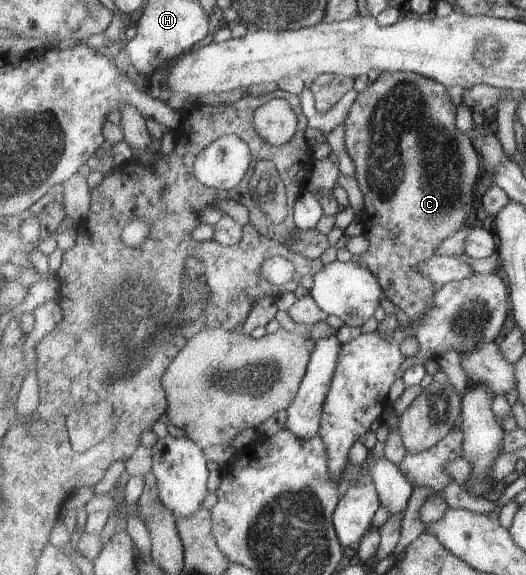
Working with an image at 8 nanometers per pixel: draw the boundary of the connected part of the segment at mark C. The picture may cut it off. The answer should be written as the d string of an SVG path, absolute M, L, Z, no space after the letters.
M404 71L395 73L385 72L369 88L359 94L344 124L346 149L355 163L356 181L364 194L365 212L367 212L367 218L363 220L365 222L365 236L367 236L368 240L371 240L369 251L365 252L362 256L355 256L353 260L357 263L359 262L358 264L361 264L361 266L366 266L370 272L373 272L378 277L388 300L403 310L413 321L424 317L434 302L437 292L435 284L418 270L418 265L424 259L434 257L444 240L459 232L463 224L467 222L467 218L469 218L469 214L473 210L473 197L475 195L477 181L480 180L480 176L483 174L482 156L476 150L472 138L467 136L468 134L460 132L459 128L455 126L455 120L457 120L457 101L451 100L449 90L447 89L448 87L442 83L436 82L431 78L423 77L421 74Z

